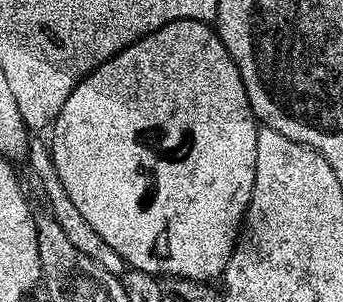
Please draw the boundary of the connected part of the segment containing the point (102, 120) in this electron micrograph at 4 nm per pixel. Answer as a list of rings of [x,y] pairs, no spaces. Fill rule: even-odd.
[[[181,18],[152,34],[146,35],[139,42],[134,42],[127,50],[122,50],[115,58],[110,58],[105,65],[98,68],[72,92],[62,113],[56,119],[58,139],[52,142],[54,167],[68,192],[72,196],[72,204],[80,208],[80,213],[100,236],[120,256],[124,256],[127,267],[143,270],[155,276],[167,274],[170,280],[175,278],[191,278],[197,282],[218,280],[226,273],[226,265],[234,247],[240,241],[240,235],[246,221],[246,210],[254,198],[256,184],[256,142],[260,123],[250,107],[250,97],[246,91],[244,80],[238,71],[238,65],[228,52],[224,40],[217,29],[209,22]]]

